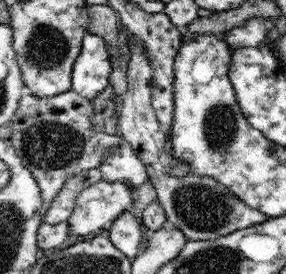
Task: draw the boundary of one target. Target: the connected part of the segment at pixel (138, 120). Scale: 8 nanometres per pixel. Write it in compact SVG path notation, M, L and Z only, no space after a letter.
M136 35L128 38L130 61L126 72L127 91L123 96L124 104L118 130L122 141L132 146L140 161L147 169L150 184L156 189L157 202L164 209L166 228L180 228L186 240L208 240L224 237L236 230L267 222L270 218L259 210L250 208L236 195L233 195L212 177L198 177L188 173L185 176L172 174L172 154L166 152L164 143L168 136L158 128L160 126L151 104L154 82L154 67L144 52L142 41Z

